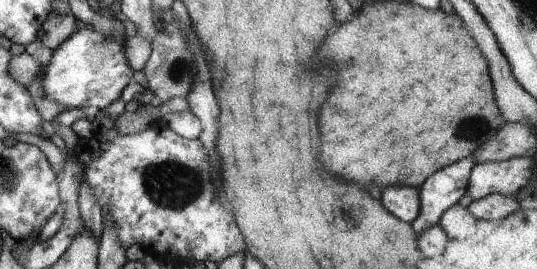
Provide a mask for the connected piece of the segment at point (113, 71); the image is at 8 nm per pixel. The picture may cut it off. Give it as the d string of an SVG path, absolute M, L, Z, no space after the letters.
M81 25L68 40L56 47L39 75L44 97L69 109L93 105L102 110L119 100L123 89L133 79L134 71L124 54L125 33L124 37L111 34L96 33L91 27Z

